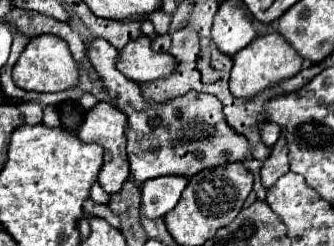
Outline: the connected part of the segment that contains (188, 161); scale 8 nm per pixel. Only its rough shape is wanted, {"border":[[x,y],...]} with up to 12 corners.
{"border":[[92,38],[88,58],[128,118],[138,184],[244,162],[216,96],[144,102]]}

